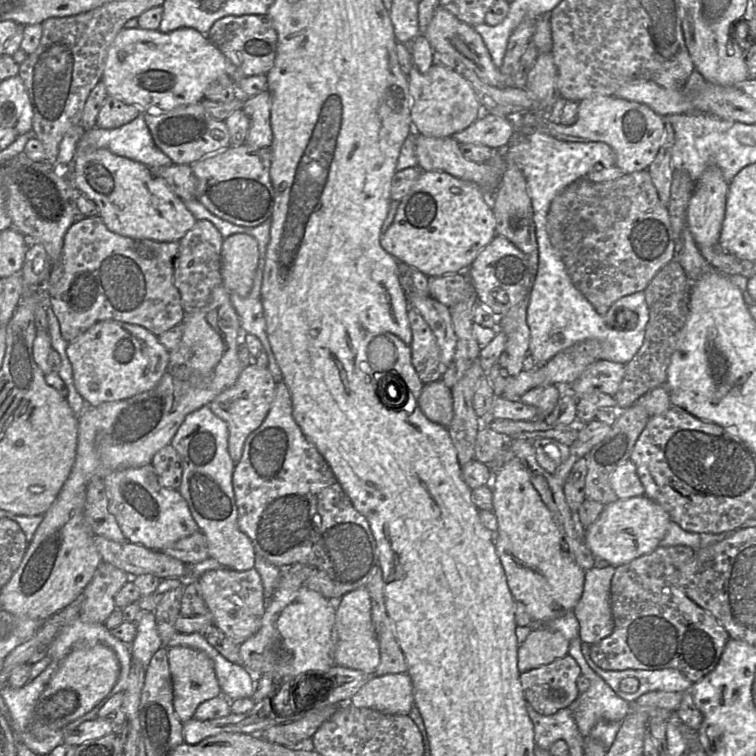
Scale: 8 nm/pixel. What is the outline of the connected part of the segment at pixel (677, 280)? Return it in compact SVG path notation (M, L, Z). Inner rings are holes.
M672 261L654 276L644 290L650 320L647 324L644 342L626 364L625 375L614 395L619 410L631 407L649 390L666 385L671 357L688 319L691 288L692 282L682 266L677 261Z

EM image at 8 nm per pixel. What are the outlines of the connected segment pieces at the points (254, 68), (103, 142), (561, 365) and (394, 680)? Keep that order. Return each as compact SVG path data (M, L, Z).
M269 14L227 15L216 20L207 37L229 61L229 77L237 82L242 77L267 74L272 68L278 35Z
M142 114L118 128L94 127L85 131L77 144L75 157L97 149L108 149L118 156L137 161L149 168L173 163L155 145Z
M586 339L579 341L572 346L557 353L552 359L541 366L537 366L531 371L521 371L504 389L502 398L514 401L520 400L520 397L527 391L545 385L558 385L569 387L573 384L582 372L597 360L605 360L608 357L608 344L602 343L596 339Z
M406 673L373 675L347 703L388 715L408 715L414 705L413 686Z

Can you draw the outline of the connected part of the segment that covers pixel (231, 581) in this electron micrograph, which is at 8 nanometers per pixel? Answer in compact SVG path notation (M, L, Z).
M226 567L209 570L198 579L203 599L213 616L213 625L239 646L261 628L266 608L262 579L256 569L235 571Z

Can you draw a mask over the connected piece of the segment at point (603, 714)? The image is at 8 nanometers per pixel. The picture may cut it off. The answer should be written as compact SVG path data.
M579 637L569 641L568 655L578 663L581 674L590 680L589 689L580 693L567 707L572 710L574 720L583 737L590 735L599 720L618 721L630 713L630 702L620 698L614 690L590 668L581 652Z

